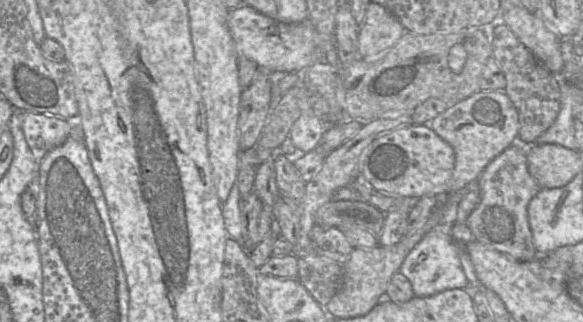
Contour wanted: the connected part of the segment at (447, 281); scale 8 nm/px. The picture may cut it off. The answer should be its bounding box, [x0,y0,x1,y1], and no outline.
[399,222,482,297]

